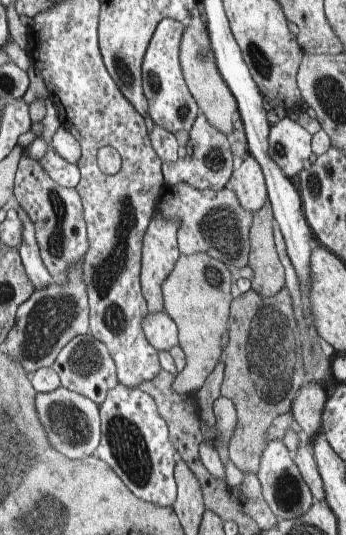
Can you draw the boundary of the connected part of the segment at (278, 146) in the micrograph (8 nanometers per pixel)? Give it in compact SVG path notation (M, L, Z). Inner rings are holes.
M286 117L269 131L269 154L289 177L300 174L304 161L312 155L312 135L302 125Z

